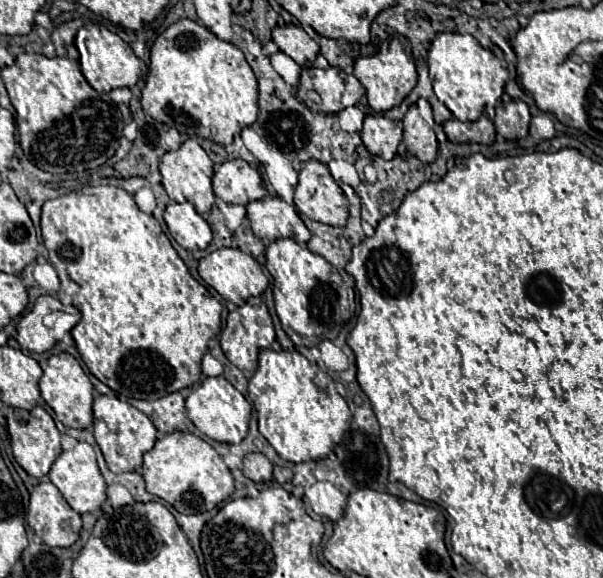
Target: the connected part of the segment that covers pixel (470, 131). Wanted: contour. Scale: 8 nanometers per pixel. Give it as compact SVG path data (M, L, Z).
M483 114L473 123L463 123L449 119L443 123L443 131L453 143L481 143L491 145L495 141L496 131L493 120Z

